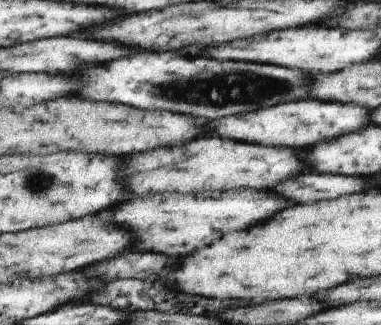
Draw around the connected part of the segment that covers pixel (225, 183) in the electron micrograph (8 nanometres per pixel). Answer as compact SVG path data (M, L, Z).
M195 138L189 144L177 146L177 148L155 148L149 152L141 152L135 156L125 158L129 164L129 188L135 194L147 194L147 192L197 192L203 188L209 190L229 190L229 188L257 188L271 186L277 182L283 182L287 178L293 178L303 170L303 164L297 160L297 152L293 148L281 148L281 146L255 146L247 142L235 142L235 140L221 140L221 138Z

